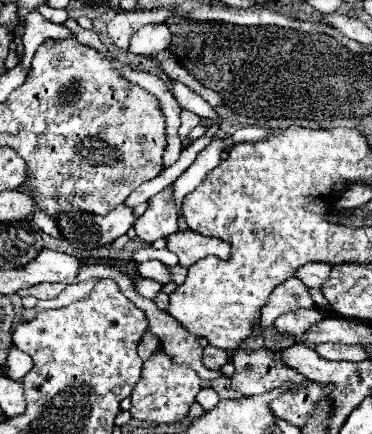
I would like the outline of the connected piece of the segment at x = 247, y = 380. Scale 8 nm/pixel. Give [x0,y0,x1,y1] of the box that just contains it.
[231,348,307,396]

